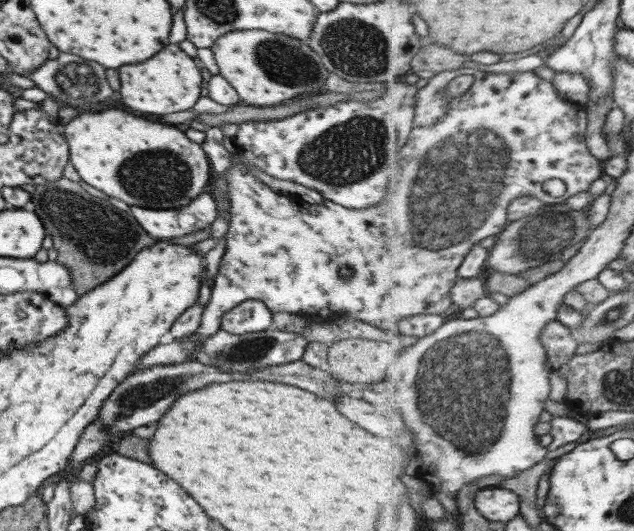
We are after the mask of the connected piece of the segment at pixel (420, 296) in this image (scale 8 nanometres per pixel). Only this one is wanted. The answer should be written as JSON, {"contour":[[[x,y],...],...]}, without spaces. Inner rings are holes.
{"contour":[[[462,67],[458,70],[451,70],[442,73],[437,73],[432,77],[425,86],[420,87],[417,104],[417,115],[415,118],[414,132],[409,138],[409,144],[403,150],[402,155],[408,158],[408,174],[404,174],[404,186],[400,186],[400,196],[396,198],[396,186],[388,186],[388,198],[382,200],[376,206],[365,206],[363,209],[350,209],[345,206],[336,204],[330,200],[324,200],[320,204],[310,204],[302,200],[298,195],[281,195],[273,191],[269,186],[266,186],[256,175],[253,175],[244,165],[236,163],[232,165],[225,173],[225,181],[227,182],[230,207],[229,212],[231,217],[229,219],[229,230],[227,233],[227,248],[222,257],[220,265],[218,266],[218,273],[211,282],[210,299],[205,304],[204,312],[200,320],[200,327],[194,335],[181,340],[175,340],[170,344],[160,344],[154,346],[154,349],[144,355],[138,363],[136,372],[138,370],[148,370],[152,366],[168,366],[168,364],[182,364],[190,361],[192,354],[198,350],[198,345],[202,344],[208,336],[216,334],[220,330],[224,313],[227,313],[231,308],[238,306],[241,302],[257,300],[262,301],[268,310],[274,312],[288,312],[294,315],[309,316],[311,314],[318,314],[324,319],[323,322],[332,323],[332,321],[344,318],[350,315],[351,318],[363,320],[363,330],[368,328],[370,331],[376,332],[378,328],[388,328],[388,332],[396,332],[396,328],[400,320],[408,318],[409,316],[416,316],[418,314],[446,314],[452,306],[454,306],[454,299],[452,298],[452,289],[460,280],[460,267],[464,264],[466,257],[470,251],[474,249],[474,244],[490,238],[490,236],[499,236],[504,232],[507,226],[513,223],[511,219],[512,203],[522,197],[538,197],[543,200],[546,205],[566,203],[569,198],[576,196],[576,194],[583,193],[590,190],[592,184],[604,176],[605,168],[602,168],[602,161],[596,158],[590,148],[576,148],[575,146],[588,146],[586,136],[588,134],[588,112],[586,108],[582,108],[581,103],[574,101],[567,101],[559,94],[559,90],[551,80],[545,80],[536,74],[534,71],[526,71],[523,73],[490,73],[476,68]],[[462,74],[471,74],[475,77],[474,84],[469,90],[450,100],[446,99],[447,84],[452,80],[456,80]],[[559,178],[567,185],[565,195],[561,197],[554,197],[544,190],[544,184],[548,180]],[[348,267],[354,270],[352,278],[344,280],[340,276],[340,269]]]}

